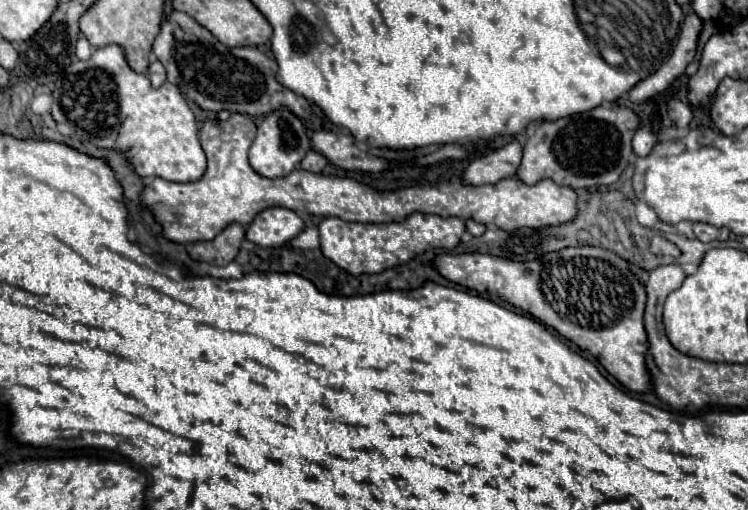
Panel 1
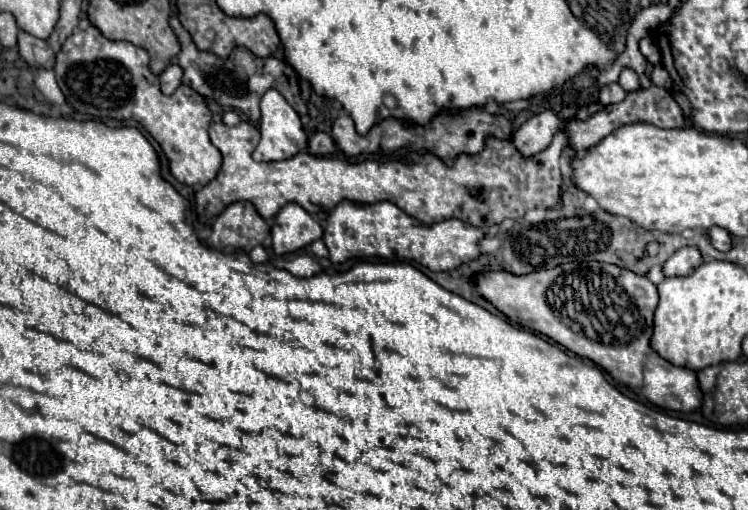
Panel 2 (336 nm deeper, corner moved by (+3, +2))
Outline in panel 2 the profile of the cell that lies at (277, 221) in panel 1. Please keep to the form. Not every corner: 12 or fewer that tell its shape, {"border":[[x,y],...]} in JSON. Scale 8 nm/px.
{"border":[[286,204],[272,226],[278,256],[322,238],[317,220],[302,206]]}

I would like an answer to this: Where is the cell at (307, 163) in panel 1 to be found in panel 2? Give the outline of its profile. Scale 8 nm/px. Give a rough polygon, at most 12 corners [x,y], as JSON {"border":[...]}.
{"border":[[316,132],[308,142],[310,154],[332,154],[336,144],[330,134]]}

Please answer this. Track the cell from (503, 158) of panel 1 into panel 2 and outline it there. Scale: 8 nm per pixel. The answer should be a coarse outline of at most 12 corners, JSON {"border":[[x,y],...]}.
{"border":[[542,110],[514,132],[522,156],[548,148],[558,114]]}

